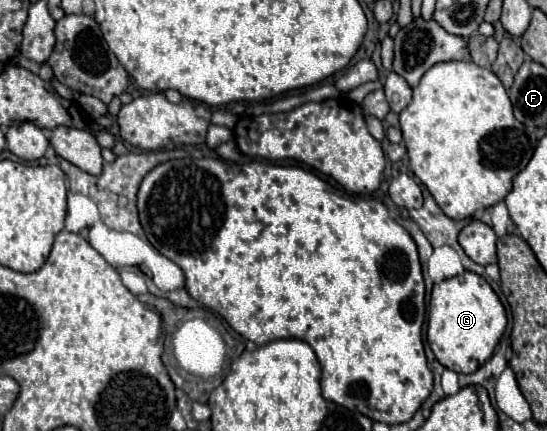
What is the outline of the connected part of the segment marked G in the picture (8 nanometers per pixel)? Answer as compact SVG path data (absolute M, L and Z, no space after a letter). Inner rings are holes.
M477 273L445 279L433 287L427 319L427 341L437 361L457 373L477 371L495 351L507 327L507 313L491 285Z

